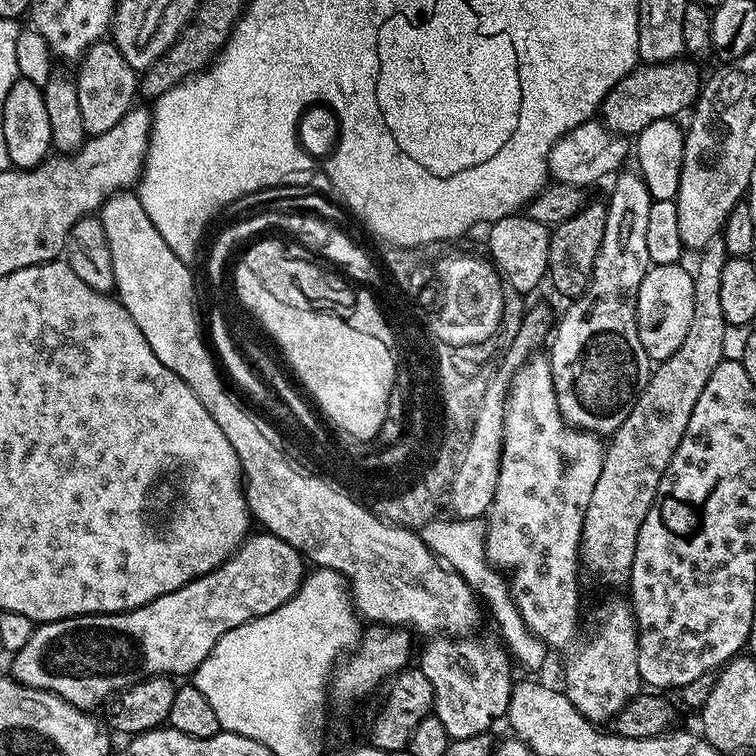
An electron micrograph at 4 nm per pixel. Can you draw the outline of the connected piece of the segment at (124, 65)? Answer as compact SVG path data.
M107 39L99 40L86 49L78 61L78 67L80 69L74 73L74 81L78 107L82 112L82 126L89 137L94 137L110 130L110 126L118 123L133 108L135 100L132 99L138 96L138 74L130 62L122 58L115 44Z

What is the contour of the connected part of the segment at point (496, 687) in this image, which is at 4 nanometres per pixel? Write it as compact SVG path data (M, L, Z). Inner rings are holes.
M439 635L425 643L428 645L420 660L418 656L422 674L426 674L426 678L430 678L430 686L434 686L434 714L438 722L446 726L449 741L483 736L492 730L488 728L494 727L499 720L501 723L508 715L514 683L513 661L499 643L487 644L484 640L472 639L476 638Z

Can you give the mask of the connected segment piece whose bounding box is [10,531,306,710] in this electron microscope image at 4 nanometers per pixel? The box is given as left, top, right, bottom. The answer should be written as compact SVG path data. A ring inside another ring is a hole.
M261 531L259 535L260 536L256 536L256 534L249 535L248 539L245 540L231 556L222 561L212 572L207 572L204 576L199 576L196 580L192 580L186 586L182 586L170 594L162 594L157 600L150 602L146 606L131 608L129 612L113 612L111 614L101 614L98 616L71 616L65 620L49 620L41 623L34 630L34 634L30 634L30 642L26 642L26 646L22 646L22 650L18 650L11 657L12 669L10 669L10 675L12 679L31 688L58 694L58 698L70 702L75 708L81 710L96 710L96 707L98 707L100 703L101 707L105 702L111 700L117 692L122 691L124 688L129 688L131 684L138 684L142 680L151 680L153 676L184 678L180 676L186 675L187 672L188 675L195 673L196 667L204 661L206 654L210 654L210 650L214 650L214 646L218 642L218 638L222 638L222 634L234 630L234 626L242 626L246 622L250 622L253 618L262 618L266 614L278 610L278 606L282 606L286 602L290 602L290 598L294 598L294 594L300 588L300 583L304 581L306 561L304 557L301 556L300 551L294 546L290 546L290 542L278 538L270 532Z

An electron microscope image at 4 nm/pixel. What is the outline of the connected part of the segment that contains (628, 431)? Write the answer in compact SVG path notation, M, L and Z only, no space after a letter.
M720 238L711 240L707 246L699 249L697 256L700 257L696 260L696 268L693 267L691 269L692 281L694 282L694 314L690 318L690 326L686 330L686 338L682 338L682 346L678 346L678 350L674 350L674 354L670 354L670 358L659 361L659 363L651 369L648 385L646 385L640 397L634 402L633 409L630 410L626 422L622 422L622 426L618 426L618 430L613 432L607 441L604 449L602 470L598 474L598 483L594 486L594 494L590 494L590 506L586 506L584 529L582 530L582 538L580 539L580 563L583 571L587 573L587 575L589 572L598 583L609 584L612 588L620 588L623 584L625 587L625 585L631 581L632 567L634 566L634 550L638 546L638 534L642 530L642 522L646 522L646 514L650 514L650 506L658 494L658 486L670 466L670 458L674 458L674 450L678 450L678 446L686 434L686 426L690 422L690 414L694 414L694 406L698 402L698 397L702 395L702 389L705 388L706 382L710 382L710 374L714 374L714 370L718 370L718 366L724 361L722 342L725 341L725 331L729 325L726 322L726 314L722 314L722 266L726 266L726 262L730 257L723 239Z

